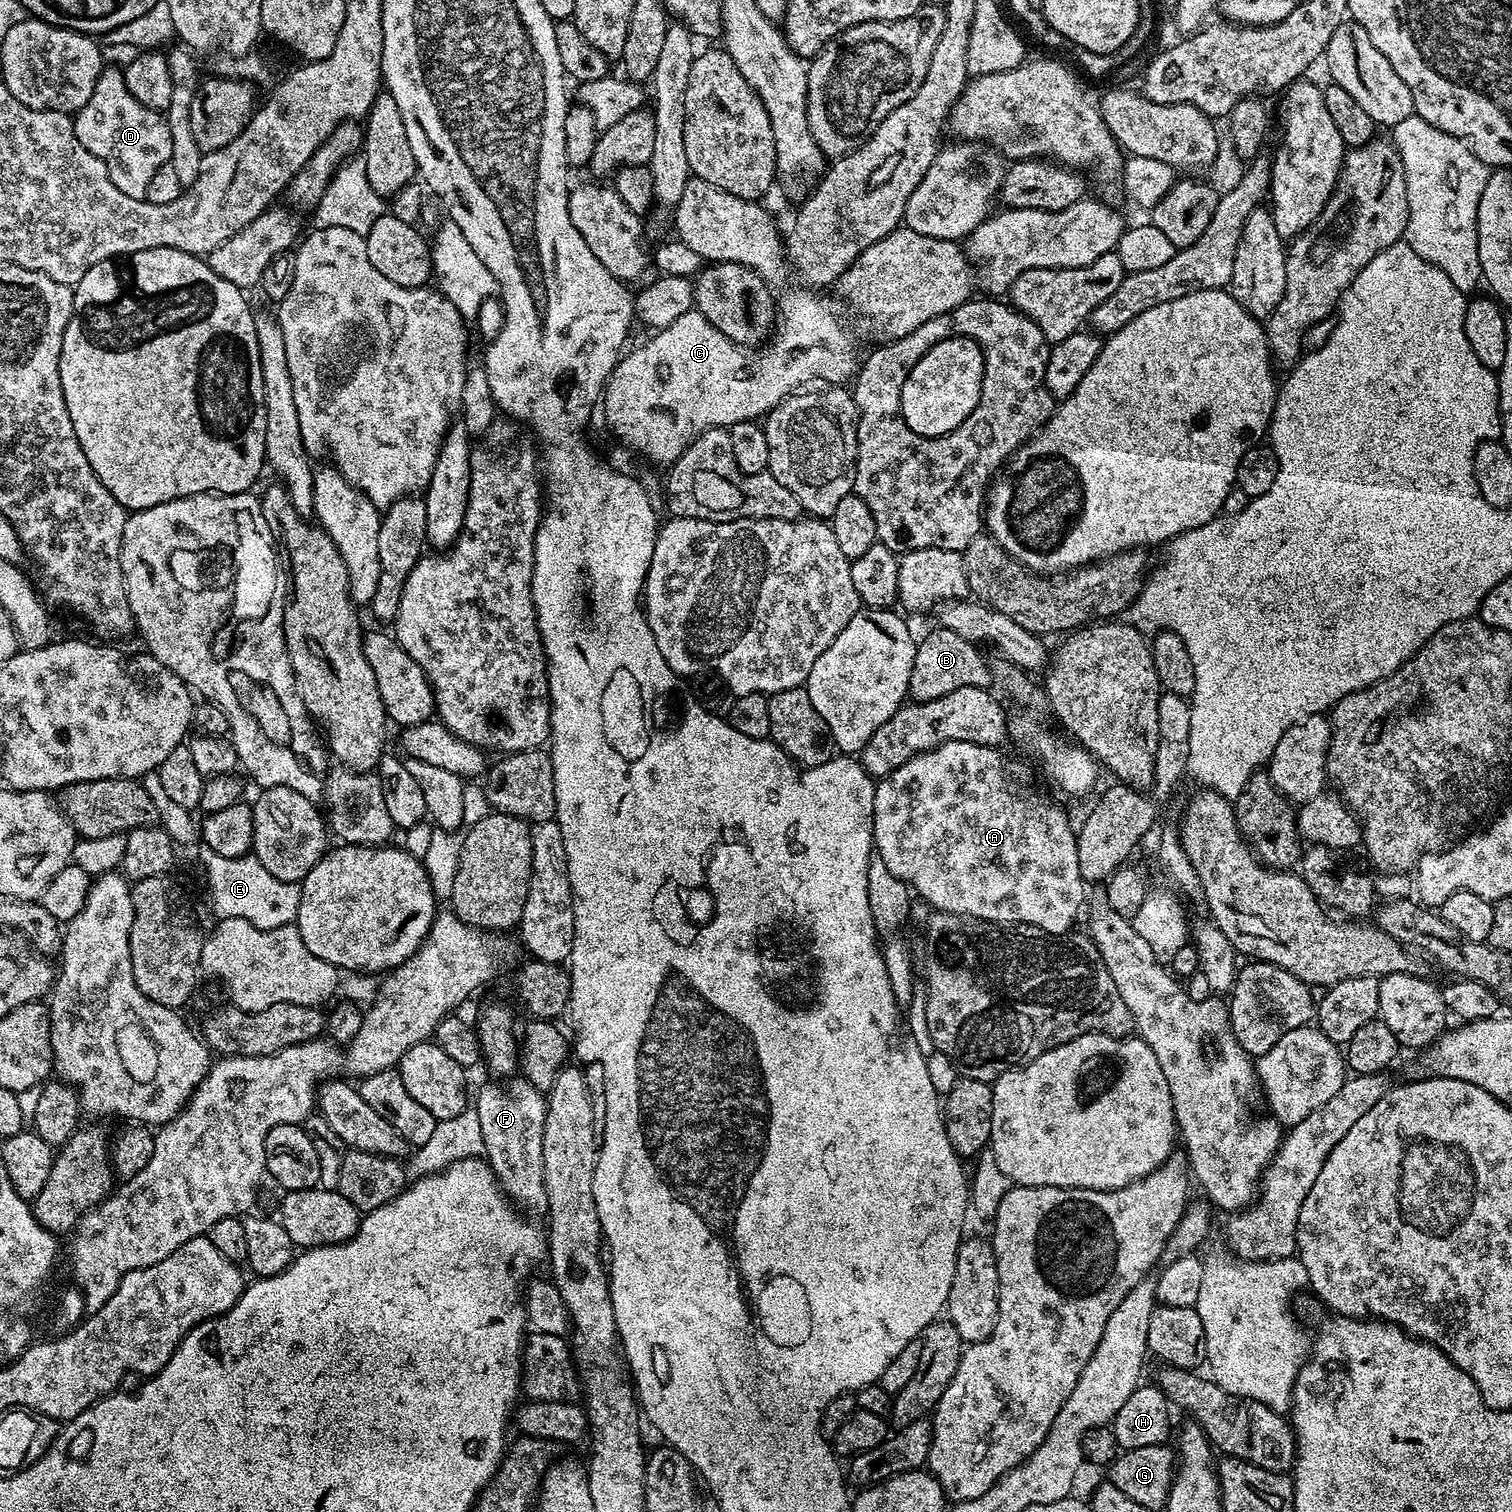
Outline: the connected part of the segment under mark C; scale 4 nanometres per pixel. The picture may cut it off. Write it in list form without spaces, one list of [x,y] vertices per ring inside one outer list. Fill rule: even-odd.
[[[804,286],[795,287],[781,296],[779,293],[778,323],[775,325],[774,335],[770,343],[759,350],[734,343],[701,312],[693,310],[682,314],[678,322],[653,331],[652,337],[641,348],[621,355],[616,368],[608,376],[602,397],[604,420],[612,427],[613,434],[626,447],[645,456],[650,463],[670,466],[706,430],[727,430],[743,420],[759,421],[815,376],[824,380],[820,382],[827,382],[832,386],[847,385],[858,371],[856,340],[852,337],[847,322],[840,317],[839,310],[830,301],[820,297],[823,295],[819,291],[809,290]]]

